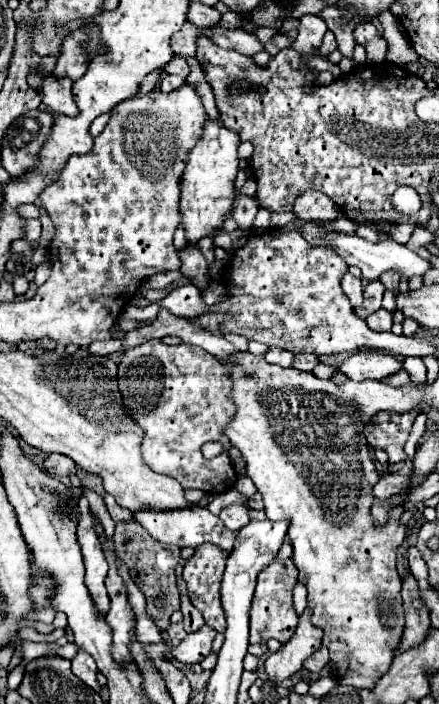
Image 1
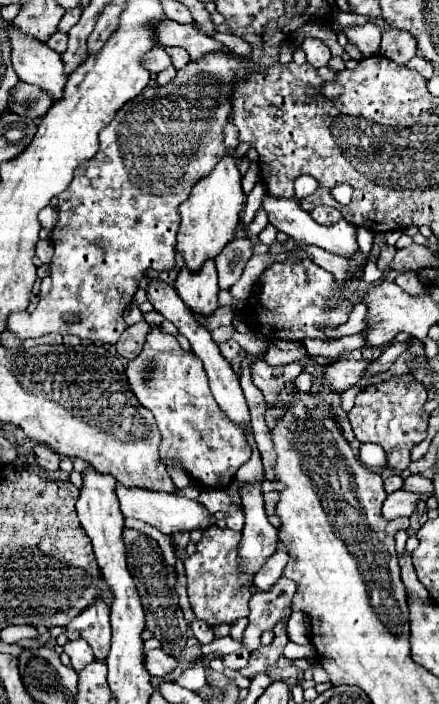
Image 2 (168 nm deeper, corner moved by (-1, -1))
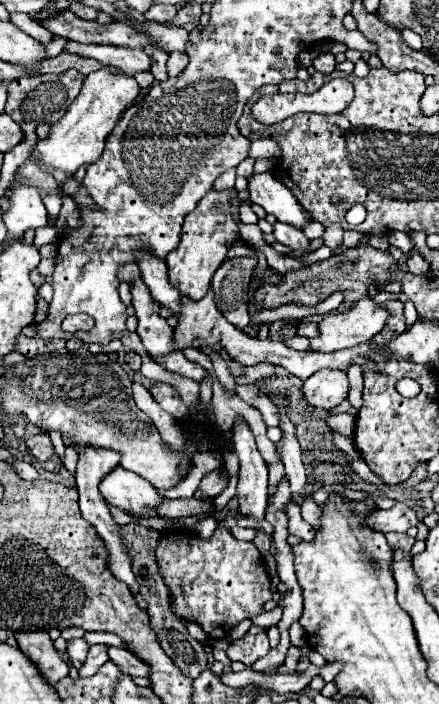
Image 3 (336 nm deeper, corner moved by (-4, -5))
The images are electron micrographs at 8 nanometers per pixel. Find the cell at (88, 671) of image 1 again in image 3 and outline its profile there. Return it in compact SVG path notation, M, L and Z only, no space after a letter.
M72 639L72 641L68 641L68 655L70 655L72 667L80 669L84 665L88 649L90 649L90 645L84 639Z

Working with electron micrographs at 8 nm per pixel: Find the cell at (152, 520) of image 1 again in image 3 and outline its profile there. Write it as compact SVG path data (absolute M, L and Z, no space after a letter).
M120 465L112 471L112 475L108 475L108 479L104 479L104 483L100 483L100 493L110 505L130 515L158 517L156 505L162 501L158 491L146 479L124 471Z

